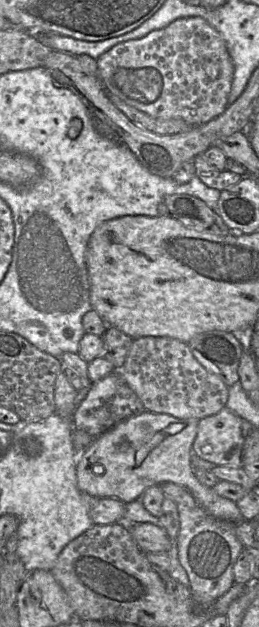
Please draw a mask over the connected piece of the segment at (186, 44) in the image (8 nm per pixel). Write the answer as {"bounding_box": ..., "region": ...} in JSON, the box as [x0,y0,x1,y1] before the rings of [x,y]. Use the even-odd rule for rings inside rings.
{"bounding_box":[96,17,234,126],"region":[[[202,17],[176,19],[143,38],[113,46],[96,61],[98,79],[105,90],[152,118],[177,118],[190,125],[199,126],[222,114],[228,106],[234,64],[221,34]]]}

